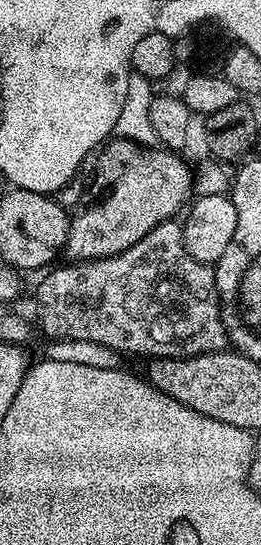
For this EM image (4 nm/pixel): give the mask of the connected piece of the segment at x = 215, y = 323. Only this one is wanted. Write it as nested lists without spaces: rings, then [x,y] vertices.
[[[171,220],[152,228],[152,232],[148,232],[148,236],[144,236],[144,240],[132,244],[132,248],[128,248],[116,256],[65,265],[55,265],[53,269],[46,272],[51,272],[51,274],[43,273],[41,275],[41,277],[43,276],[42,283],[34,290],[34,310],[38,313],[36,322],[41,333],[42,330],[46,333],[47,339],[71,338],[72,340],[95,341],[96,344],[107,345],[108,348],[122,354],[123,352],[126,354],[146,354],[145,356],[150,358],[195,358],[198,354],[211,354],[217,350],[227,349],[228,339],[222,323],[222,303],[218,301],[218,290],[214,287],[214,266],[192,257],[189,250],[186,249],[186,239],[183,238],[182,227],[177,221]]]

